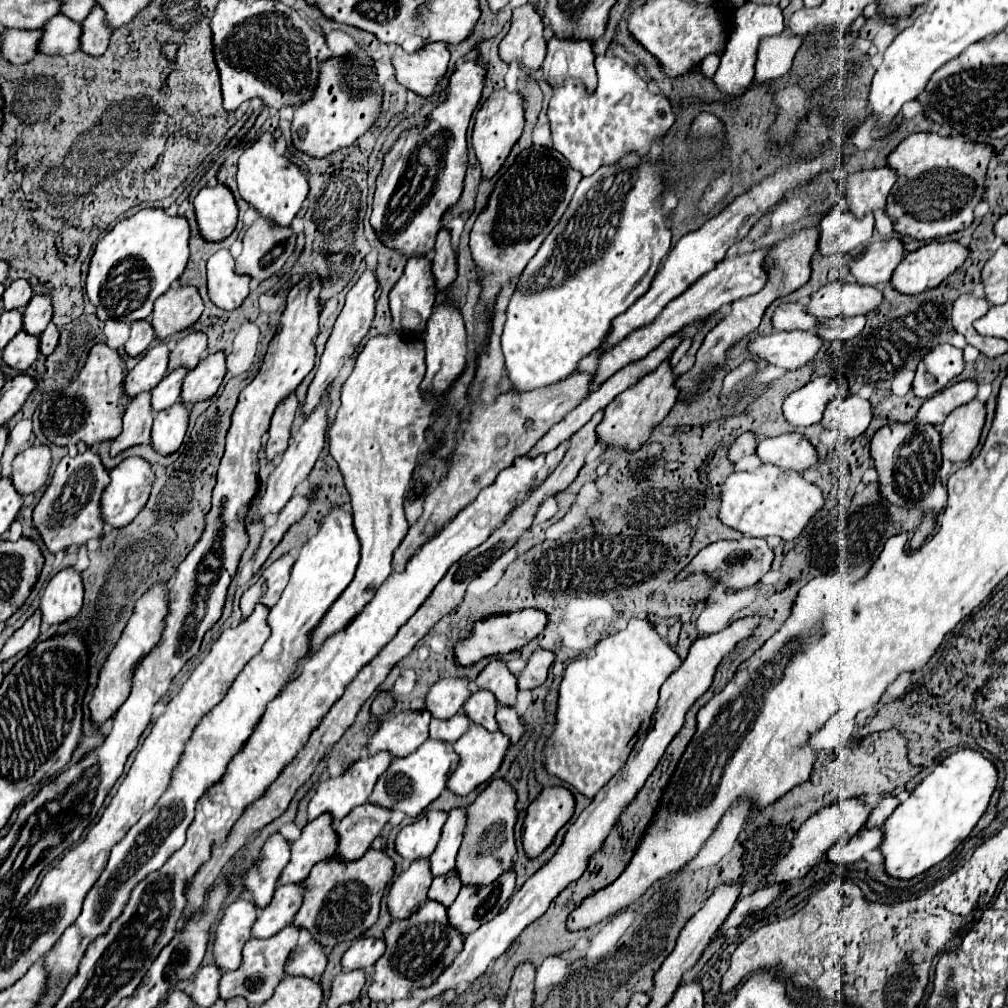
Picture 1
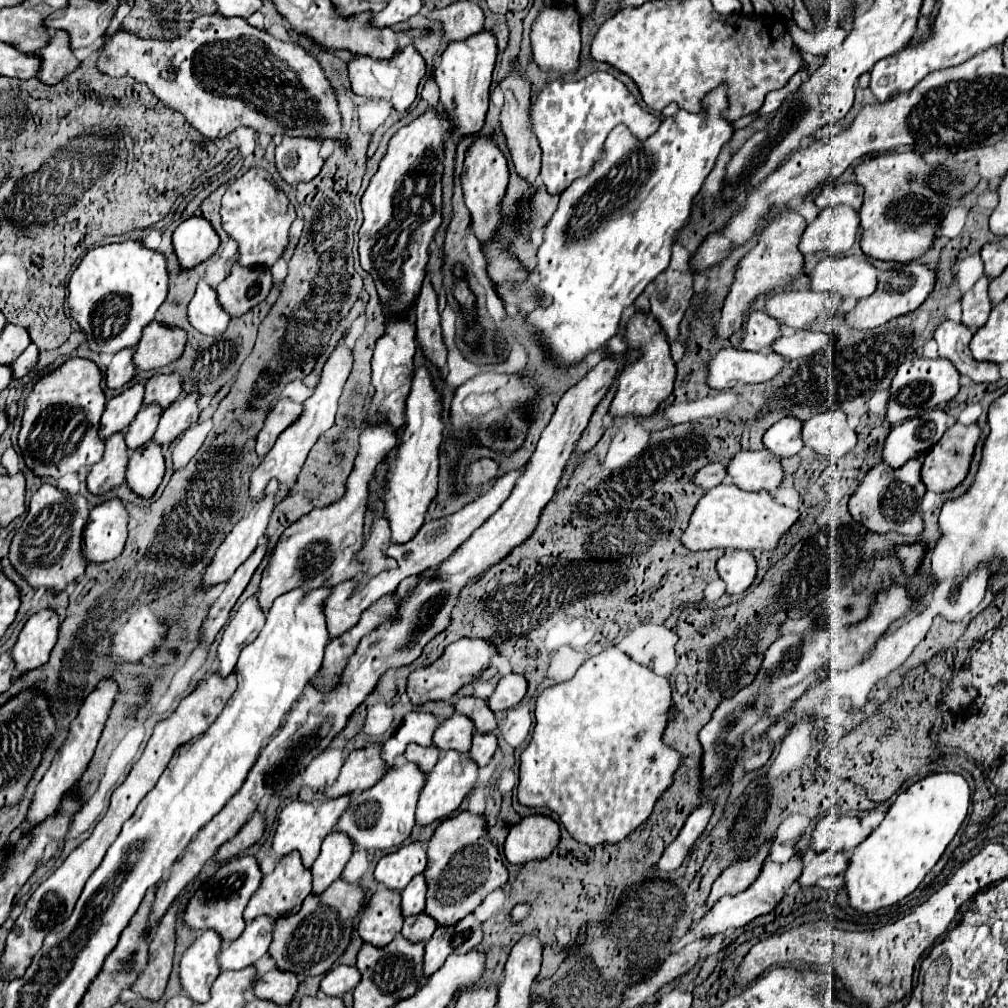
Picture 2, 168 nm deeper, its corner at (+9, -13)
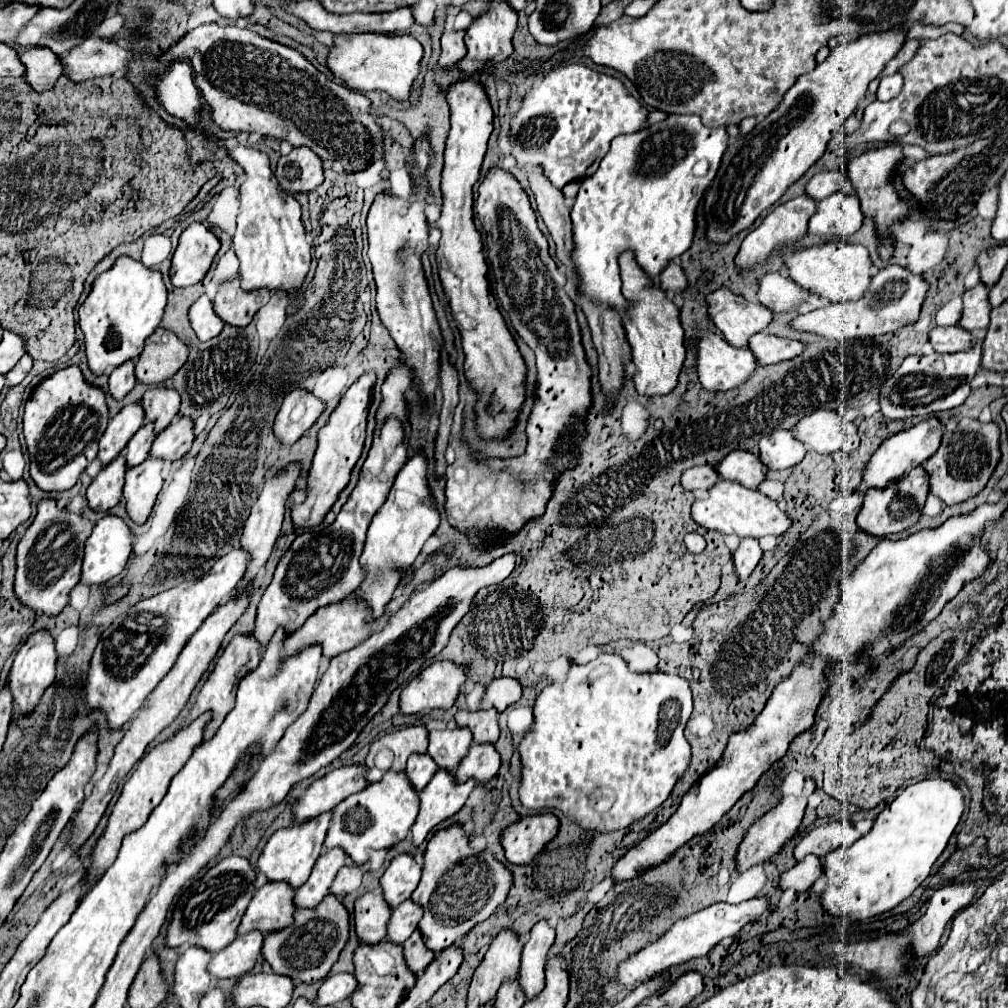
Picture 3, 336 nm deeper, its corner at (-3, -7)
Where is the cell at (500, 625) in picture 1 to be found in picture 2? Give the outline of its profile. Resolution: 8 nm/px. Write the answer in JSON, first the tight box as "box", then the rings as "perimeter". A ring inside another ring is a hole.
{"box":[408,639,500,703],"perimeter":[[[458,639],[454,643],[450,643],[442,657],[438,661],[434,661],[430,667],[418,669],[410,675],[408,679],[408,697],[412,703],[424,703],[424,701],[448,701],[460,687],[474,683],[492,663],[492,659],[500,657],[500,649],[498,645],[494,645],[492,641],[482,641],[482,639]]]}

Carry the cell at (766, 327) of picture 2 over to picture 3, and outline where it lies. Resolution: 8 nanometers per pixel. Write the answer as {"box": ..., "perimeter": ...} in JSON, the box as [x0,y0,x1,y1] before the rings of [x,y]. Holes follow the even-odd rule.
{"box":[706,289,772,347],"perimeter":[[[716,289],[706,297],[708,317],[732,347],[746,347],[748,339],[764,331],[772,321],[772,311],[760,303],[750,303],[728,289]]]}

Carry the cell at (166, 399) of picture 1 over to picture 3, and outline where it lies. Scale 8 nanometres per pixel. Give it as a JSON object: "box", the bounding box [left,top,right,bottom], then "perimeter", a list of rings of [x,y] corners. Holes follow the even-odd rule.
{"box":[124,425,154,467],"perimeter":[[[144,425],[138,429],[138,433],[130,439],[130,443],[124,449],[124,459],[126,459],[126,467],[136,467],[138,463],[142,463],[148,457],[148,451],[154,443],[154,427]]]}

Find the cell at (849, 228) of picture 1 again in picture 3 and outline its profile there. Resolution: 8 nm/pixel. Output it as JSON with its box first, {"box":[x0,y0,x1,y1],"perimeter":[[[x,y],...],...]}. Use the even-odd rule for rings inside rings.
{"box":[808,193,862,237],"perimeter":[[[834,193],[816,205],[816,213],[808,221],[808,229],[822,237],[850,237],[862,225],[862,211],[856,195]]]}

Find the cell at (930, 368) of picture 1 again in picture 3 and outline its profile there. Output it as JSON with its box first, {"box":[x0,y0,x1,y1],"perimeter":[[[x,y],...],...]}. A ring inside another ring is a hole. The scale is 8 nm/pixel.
{"box":[880,337,982,419],"perimeter":[[[982,337],[976,339],[970,351],[960,351],[952,355],[932,353],[926,357],[906,357],[902,365],[896,369],[896,373],[890,379],[886,379],[886,383],[880,389],[880,413],[888,419],[908,419],[960,407],[970,393],[970,381],[980,367],[980,357]]]}

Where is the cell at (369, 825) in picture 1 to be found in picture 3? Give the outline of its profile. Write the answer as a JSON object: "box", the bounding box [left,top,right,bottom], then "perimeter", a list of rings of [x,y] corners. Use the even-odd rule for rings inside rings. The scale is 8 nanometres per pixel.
{"box":[294,849,348,909],"perimeter":[[[332,849],[332,851],[326,851],[324,855],[320,855],[308,881],[294,895],[296,907],[298,909],[316,907],[328,895],[328,889],[336,877],[336,873],[340,871],[340,867],[344,867],[346,859],[348,857],[344,855],[342,849]]]}

